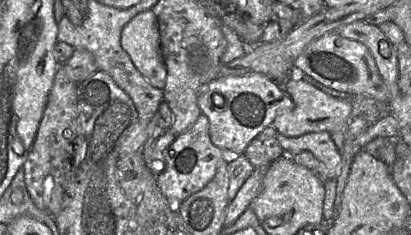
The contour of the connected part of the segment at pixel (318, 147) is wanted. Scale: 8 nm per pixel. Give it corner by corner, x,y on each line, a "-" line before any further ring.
273,125
263,129
257,139
276,138
286,153
299,154
311,152
319,159
328,171
329,179
336,179
341,173
342,157
330,132
320,131
307,133
298,137
287,137
278,132

